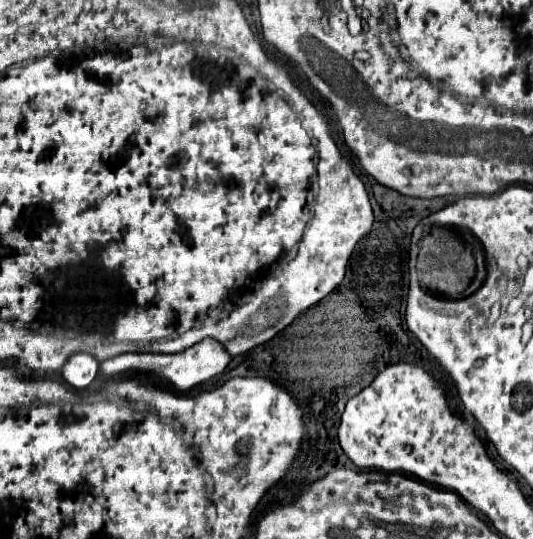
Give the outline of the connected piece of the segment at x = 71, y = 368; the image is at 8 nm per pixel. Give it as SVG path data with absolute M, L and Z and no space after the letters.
M77 353L65 361L61 373L69 385L73 385L75 389L85 389L95 379L97 369L99 369L99 361L93 355Z

